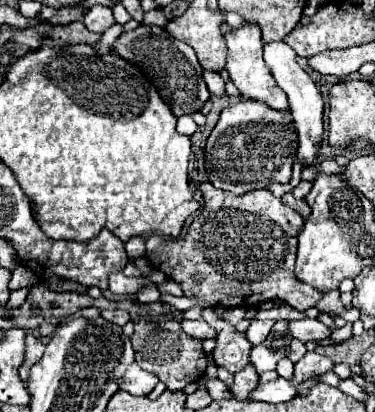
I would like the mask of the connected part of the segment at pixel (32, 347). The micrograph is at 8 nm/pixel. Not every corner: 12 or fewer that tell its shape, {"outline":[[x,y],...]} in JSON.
{"outline":[[26,334],[24,362],[18,368],[20,378],[28,376],[32,362],[38,362],[44,344]]}

